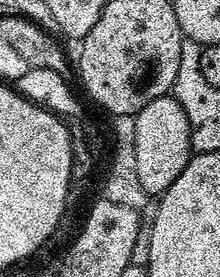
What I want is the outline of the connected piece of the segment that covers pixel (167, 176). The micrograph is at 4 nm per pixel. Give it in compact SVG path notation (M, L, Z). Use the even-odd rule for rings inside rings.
M172 96L150 100L146 108L134 115L134 152L137 156L137 178L149 196L163 194L174 180L178 180L182 168L186 168L191 144L191 130L185 112Z

